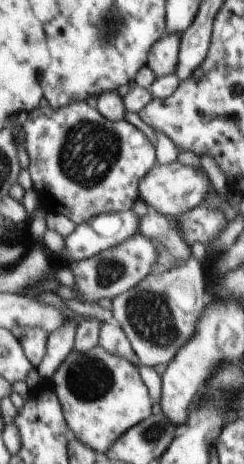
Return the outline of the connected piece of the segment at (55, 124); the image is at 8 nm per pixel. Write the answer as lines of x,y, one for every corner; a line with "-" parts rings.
74,101
66,108
53,109
49,104
34,109
33,113
28,113
27,121
23,125
23,133
25,133
25,149
30,159
29,173
32,179
33,188
37,192
38,201
45,207
46,212
55,213
55,215
65,215
67,219
71,219
76,225
85,223
99,216
111,212
129,211
133,207
133,203
138,199
138,188
141,187
141,181
145,179
153,171
155,165
155,147
151,145
149,137
145,133
141,133
133,124
125,121
111,121
104,114
99,113
98,109
91,107
87,102

